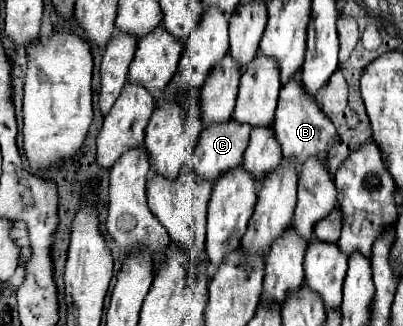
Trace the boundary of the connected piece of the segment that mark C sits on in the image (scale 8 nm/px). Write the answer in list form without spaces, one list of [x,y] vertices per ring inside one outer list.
[[[227,120],[225,124],[207,126],[191,156],[191,166],[205,180],[217,180],[225,170],[241,164],[249,142],[249,124]]]

